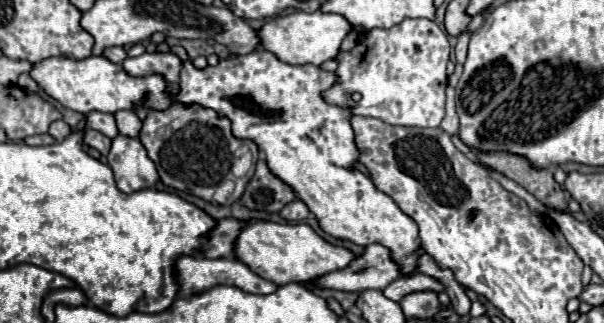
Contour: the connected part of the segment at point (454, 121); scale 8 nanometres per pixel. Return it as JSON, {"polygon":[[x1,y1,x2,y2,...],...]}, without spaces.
{"polygon":[[453,86,447,88,447,112,445,112,445,118,441,122,441,128,447,134,457,134,457,130,459,130,459,118,455,112,455,88]]}

